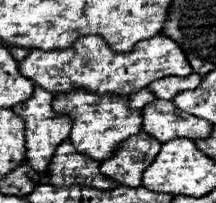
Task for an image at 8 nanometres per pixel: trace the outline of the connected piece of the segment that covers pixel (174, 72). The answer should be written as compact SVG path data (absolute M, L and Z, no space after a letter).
M157 34L153 38L141 40L135 44L131 52L113 52L101 36L85 36L85 40L77 40L67 50L31 50L31 54L19 64L19 70L25 78L33 80L37 86L45 88L51 94L87 90L91 94L119 94L129 96L153 80L163 76L189 76L193 70L183 54L183 50L165 34Z

